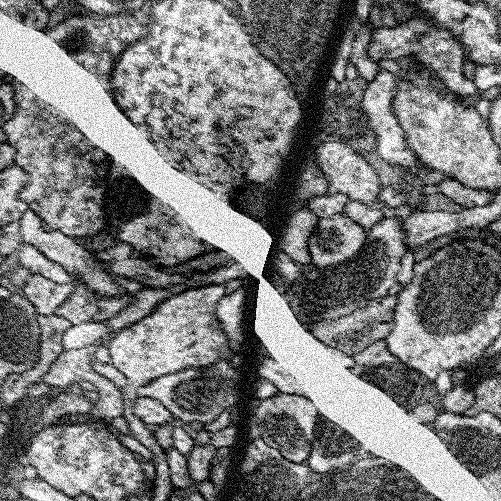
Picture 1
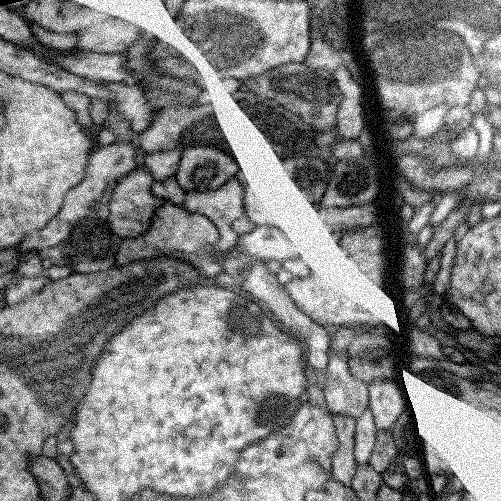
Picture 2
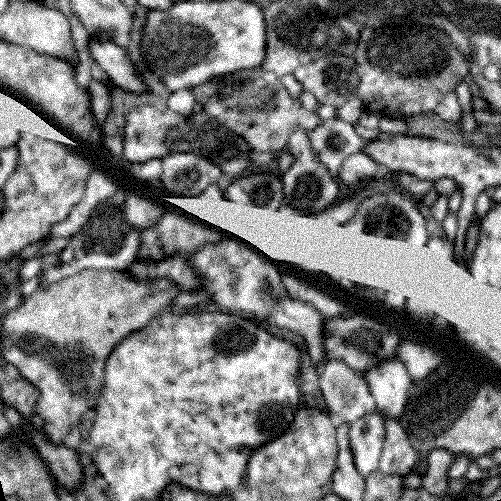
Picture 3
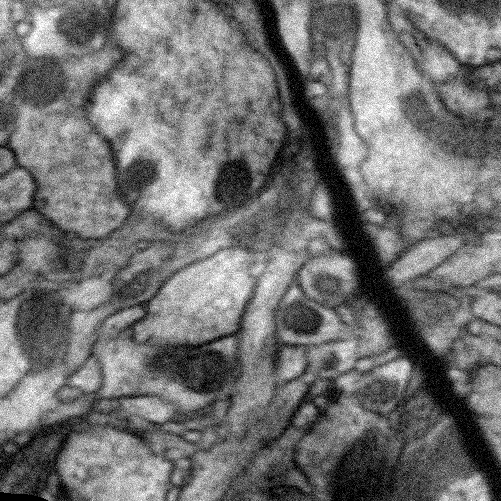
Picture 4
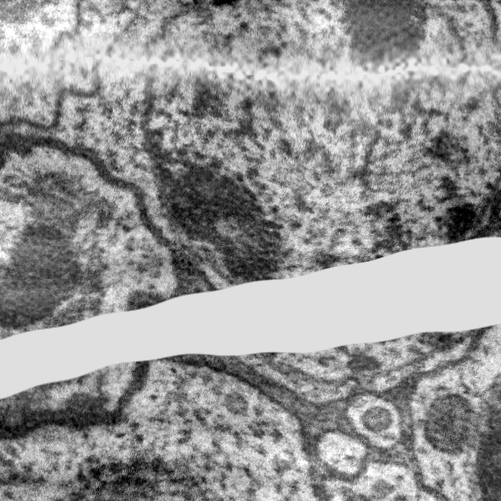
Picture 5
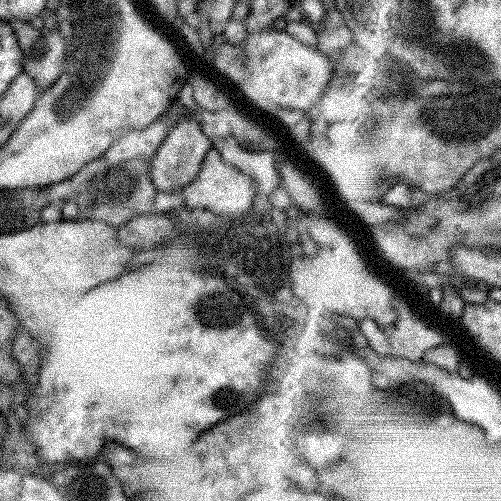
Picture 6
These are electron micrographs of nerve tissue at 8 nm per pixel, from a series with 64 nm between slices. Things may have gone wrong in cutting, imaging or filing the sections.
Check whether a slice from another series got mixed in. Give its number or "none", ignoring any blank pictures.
5

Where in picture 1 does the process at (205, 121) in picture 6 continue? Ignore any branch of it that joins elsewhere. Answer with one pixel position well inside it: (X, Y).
(322, 206)

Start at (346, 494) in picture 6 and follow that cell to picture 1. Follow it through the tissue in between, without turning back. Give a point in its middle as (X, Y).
(7, 239)

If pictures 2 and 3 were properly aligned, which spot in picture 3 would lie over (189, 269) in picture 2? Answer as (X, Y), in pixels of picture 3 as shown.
(182, 285)

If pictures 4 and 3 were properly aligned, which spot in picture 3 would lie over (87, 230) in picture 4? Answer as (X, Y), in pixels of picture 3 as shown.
(327, 433)

